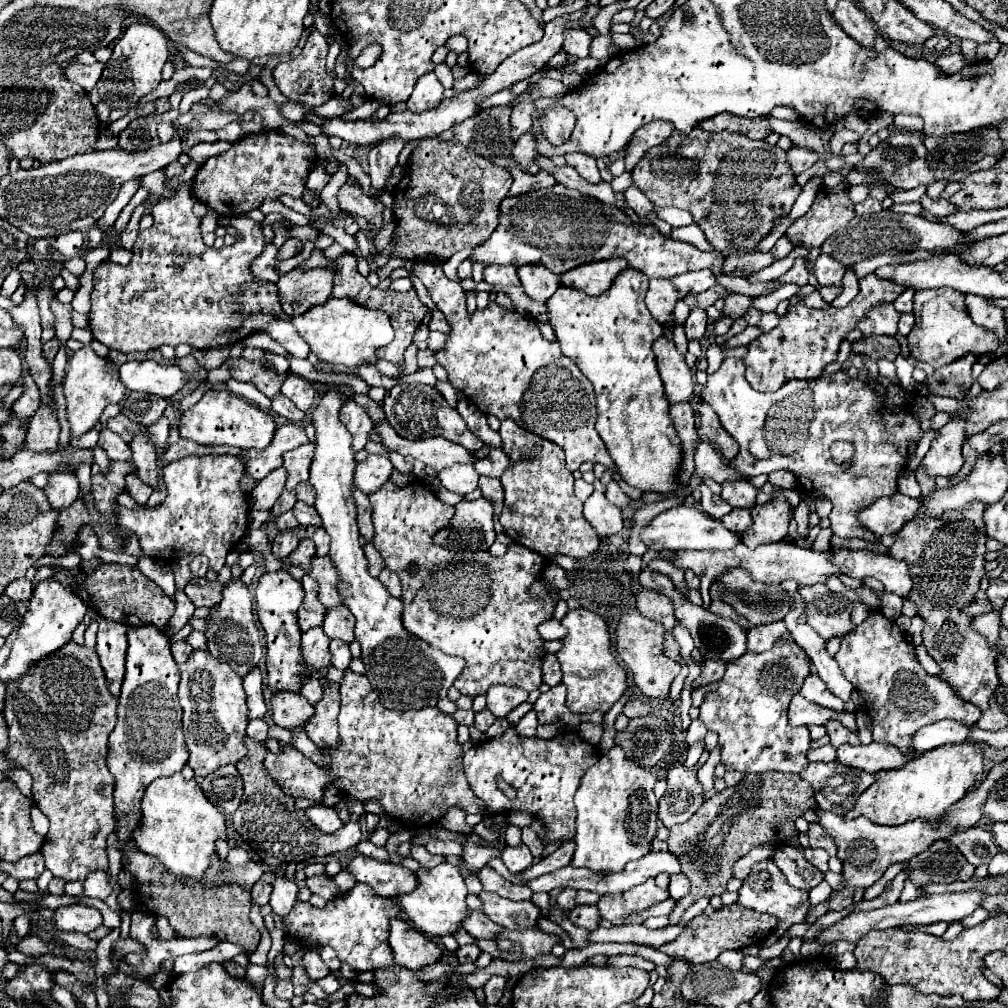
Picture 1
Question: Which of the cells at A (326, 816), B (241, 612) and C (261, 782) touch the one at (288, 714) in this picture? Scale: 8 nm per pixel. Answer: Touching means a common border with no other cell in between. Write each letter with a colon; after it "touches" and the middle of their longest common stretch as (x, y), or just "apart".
A: apart
B: apart
C: apart

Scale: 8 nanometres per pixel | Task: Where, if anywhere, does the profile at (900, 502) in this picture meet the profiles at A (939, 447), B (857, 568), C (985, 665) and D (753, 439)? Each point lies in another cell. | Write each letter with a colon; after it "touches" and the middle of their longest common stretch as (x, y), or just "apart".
A: apart
B: apart
C: touches (903, 526)
D: touches (868, 504)

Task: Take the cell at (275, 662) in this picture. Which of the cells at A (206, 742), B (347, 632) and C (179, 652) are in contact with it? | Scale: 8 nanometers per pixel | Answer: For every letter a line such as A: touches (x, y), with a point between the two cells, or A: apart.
A: apart
B: apart
C: apart

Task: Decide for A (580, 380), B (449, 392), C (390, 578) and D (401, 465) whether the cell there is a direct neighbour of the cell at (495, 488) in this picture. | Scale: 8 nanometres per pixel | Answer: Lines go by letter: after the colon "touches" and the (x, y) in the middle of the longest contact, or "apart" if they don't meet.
A: apart
B: apart
C: apart
D: apart

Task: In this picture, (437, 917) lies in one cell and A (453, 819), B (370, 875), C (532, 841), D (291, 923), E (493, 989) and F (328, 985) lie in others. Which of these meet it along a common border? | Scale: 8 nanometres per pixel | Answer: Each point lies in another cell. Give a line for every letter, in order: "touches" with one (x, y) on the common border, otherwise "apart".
A: apart
B: touches (412, 889)
C: apart
D: touches (398, 903)
E: apart
F: apart

